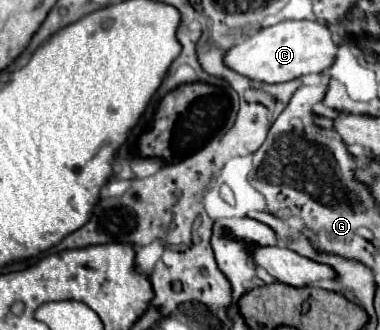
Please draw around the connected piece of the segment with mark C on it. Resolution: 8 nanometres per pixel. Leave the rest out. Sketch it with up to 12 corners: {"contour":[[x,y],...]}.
{"contour":[[288,20],[234,44],[224,64],[274,84],[322,72],[336,44],[324,24]]}

